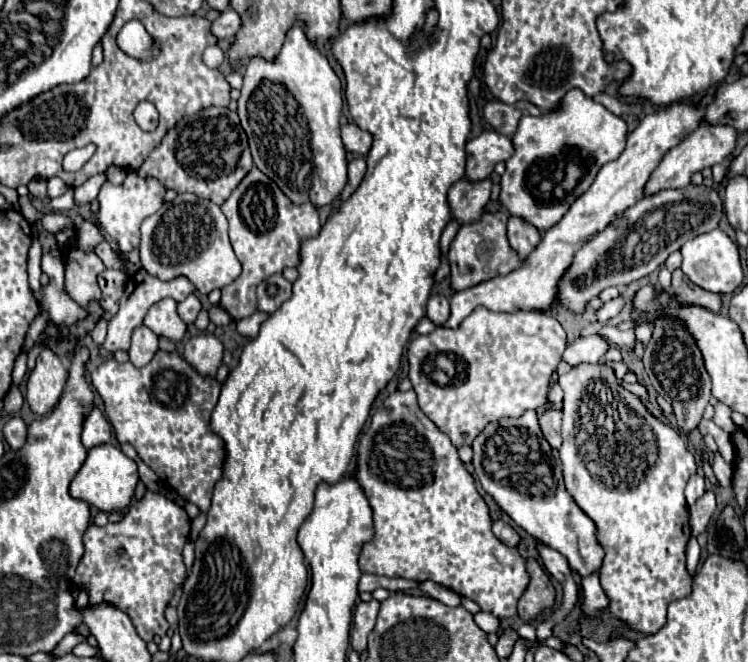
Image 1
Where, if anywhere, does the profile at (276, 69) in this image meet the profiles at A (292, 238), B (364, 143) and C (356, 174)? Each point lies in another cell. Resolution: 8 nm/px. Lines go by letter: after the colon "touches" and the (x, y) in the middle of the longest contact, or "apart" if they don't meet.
A: touches (282, 191)
B: touches (342, 139)
C: touches (345, 183)

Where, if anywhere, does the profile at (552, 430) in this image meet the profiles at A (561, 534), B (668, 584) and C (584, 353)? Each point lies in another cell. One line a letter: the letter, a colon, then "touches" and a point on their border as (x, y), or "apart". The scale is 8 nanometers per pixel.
A: touches (543, 435)
B: touches (561, 429)
C: apart

